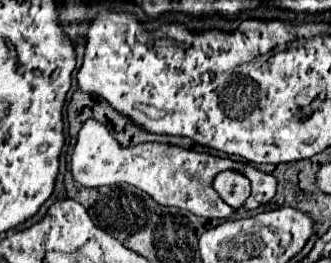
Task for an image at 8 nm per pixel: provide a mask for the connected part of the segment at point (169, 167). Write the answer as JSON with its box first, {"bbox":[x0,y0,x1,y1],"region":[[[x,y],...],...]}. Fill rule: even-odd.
{"bbox":[72,120,276,220],"region":[[[88,120],[80,130],[80,136],[78,136],[78,142],[76,142],[76,148],[72,154],[72,176],[78,184],[88,186],[88,188],[126,182],[126,184],[132,184],[132,186],[148,192],[162,206],[184,208],[196,216],[202,216],[208,220],[228,218],[234,210],[242,208],[244,202],[246,202],[244,208],[256,210],[258,206],[268,204],[276,194],[276,178],[256,170],[250,164],[234,162],[228,158],[216,158],[212,154],[200,154],[194,150],[184,150],[180,146],[170,146],[170,144],[162,144],[162,146],[160,144],[140,144],[134,148],[120,148],[120,144],[114,140],[114,136],[108,132],[108,128],[96,120]],[[214,174],[218,174],[216,190],[218,190],[220,198],[214,198],[216,196],[216,192],[212,188]]]}

